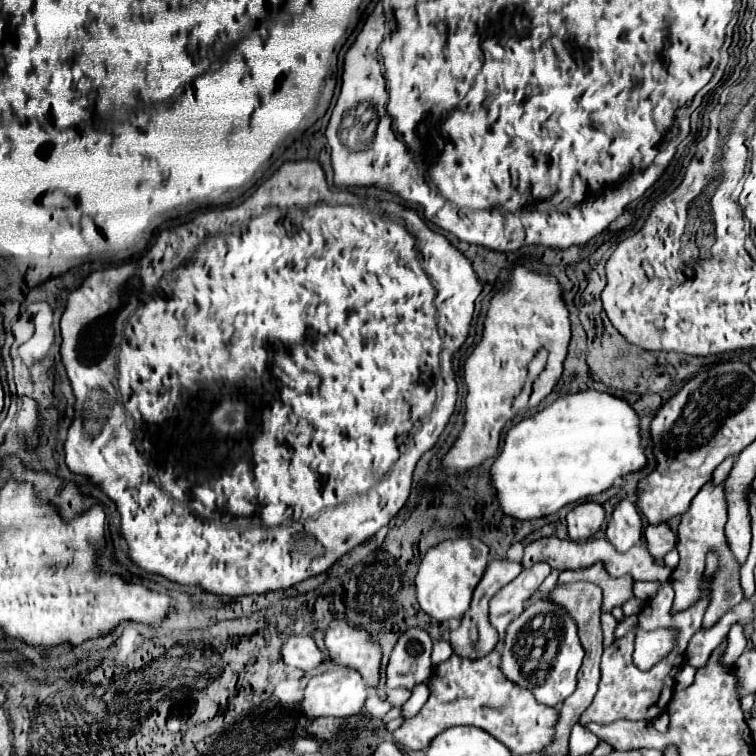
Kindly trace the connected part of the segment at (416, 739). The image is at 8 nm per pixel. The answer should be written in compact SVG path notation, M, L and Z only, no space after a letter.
M493 651L473 661L453 655L449 661L435 665L431 677L425 681L429 687L427 703L417 717L405 721L393 731L395 743L399 743L403 749L423 751L441 731L455 725L475 725L491 733L513 755L539 753L545 745L549 745L553 737L553 725L557 721L557 709L537 703L529 689L513 685L513 681L501 673L499 659L501 655Z

